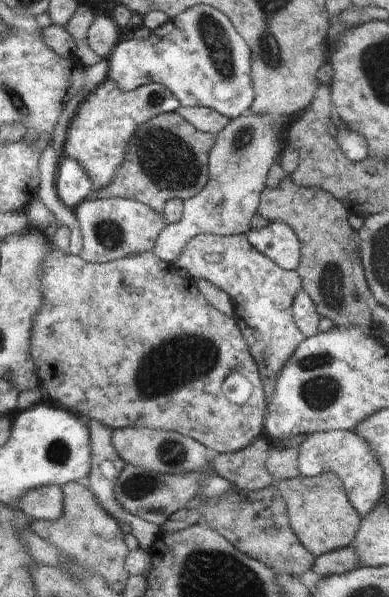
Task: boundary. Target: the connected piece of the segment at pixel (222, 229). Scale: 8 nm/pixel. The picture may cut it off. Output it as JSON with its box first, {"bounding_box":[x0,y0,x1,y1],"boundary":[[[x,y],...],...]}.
{"bounding_box":[154,107,286,265],"boundary":[[[178,107],[179,114],[191,126],[203,133],[215,136],[215,145],[208,155],[208,178],[205,187],[192,198],[183,201],[183,215],[177,223],[167,224],[157,237],[154,252],[161,260],[173,265],[185,250],[185,244],[199,234],[239,235],[251,230],[251,219],[260,206],[261,192],[266,188],[266,179],[273,164],[278,163],[280,153],[286,145],[284,131],[281,133],[269,116],[257,116],[248,112],[233,120],[223,118],[219,112],[208,107]]]}

